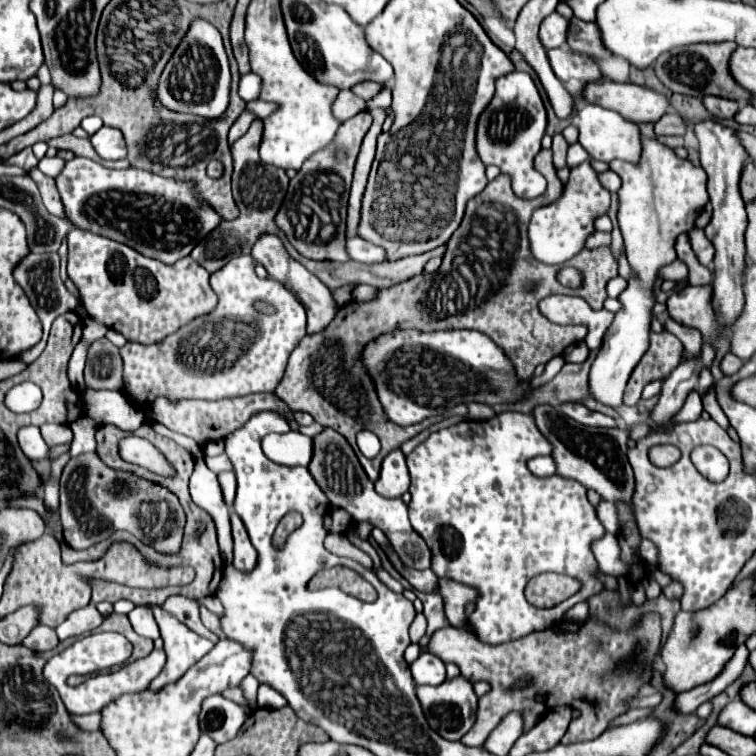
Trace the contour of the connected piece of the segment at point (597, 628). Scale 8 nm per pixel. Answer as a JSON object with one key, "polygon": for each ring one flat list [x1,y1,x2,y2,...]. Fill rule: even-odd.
{"polygon":[[659,613,641,615,637,625,625,631,615,631,605,621,589,617,585,623,553,625,551,629,501,645,481,643,471,631,449,625,431,637,429,653,435,653,445,663,455,663,471,683,485,679,491,685,491,691,478,700,473,729,461,739,465,745,481,747,511,711,523,715,523,733,529,733,557,705,569,705,581,711,581,717,571,721,561,739,562,744,571,744,597,737,613,719,629,711,629,701,637,697,643,683,653,679,653,661,663,647,661,635],[585,635,587,639,583,639],[523,675,529,677,529,683,525,687,513,687]]}

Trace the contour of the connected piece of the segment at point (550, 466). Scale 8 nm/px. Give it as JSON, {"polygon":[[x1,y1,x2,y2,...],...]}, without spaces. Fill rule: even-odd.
{"polygon":[[533,457,533,459,529,459,527,467,537,477,551,477,557,473,553,457]]}

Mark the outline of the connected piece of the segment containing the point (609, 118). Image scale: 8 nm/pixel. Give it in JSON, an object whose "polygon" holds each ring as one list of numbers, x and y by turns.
{"polygon":[[585,103,577,111,573,125,579,129,579,143,589,153,591,159,605,161,605,163,609,163,613,159,623,159,623,161,631,161,631,163,639,161,639,155,641,155,639,127,635,123,631,123,629,119,625,119,623,115,619,115,611,109,603,109,601,105]]}

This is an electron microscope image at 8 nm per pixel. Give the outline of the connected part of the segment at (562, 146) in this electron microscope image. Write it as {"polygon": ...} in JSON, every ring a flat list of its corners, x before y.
{"polygon":[[555,135,553,137,553,163,557,169,563,169,567,163,565,163,565,153,567,153,567,141,563,139,563,135]]}

